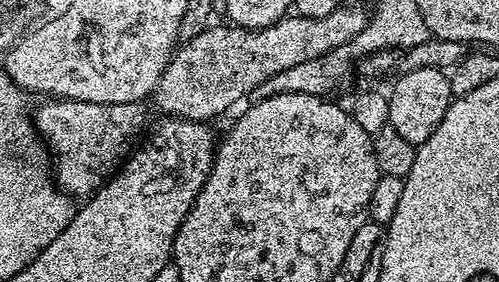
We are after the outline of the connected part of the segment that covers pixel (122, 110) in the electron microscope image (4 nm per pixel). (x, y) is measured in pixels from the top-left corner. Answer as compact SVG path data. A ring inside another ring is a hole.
M73 99L45 101L35 114L35 126L55 164L55 183L70 197L88 197L103 186L131 154L129 142L141 131L141 115L136 103L76 103Z

